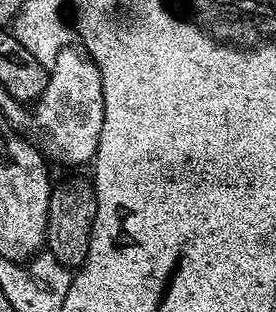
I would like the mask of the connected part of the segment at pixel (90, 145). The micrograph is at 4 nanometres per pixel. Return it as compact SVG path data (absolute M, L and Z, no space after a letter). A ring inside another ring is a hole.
M66 49L55 57L49 71L49 80L45 86L45 91L41 98L36 100L35 123L45 130L45 139L49 142L49 147L53 150L53 155L57 159L62 159L65 163L85 163L97 154L99 145L99 133L103 129L103 85L101 84L101 74L93 60L80 50Z

